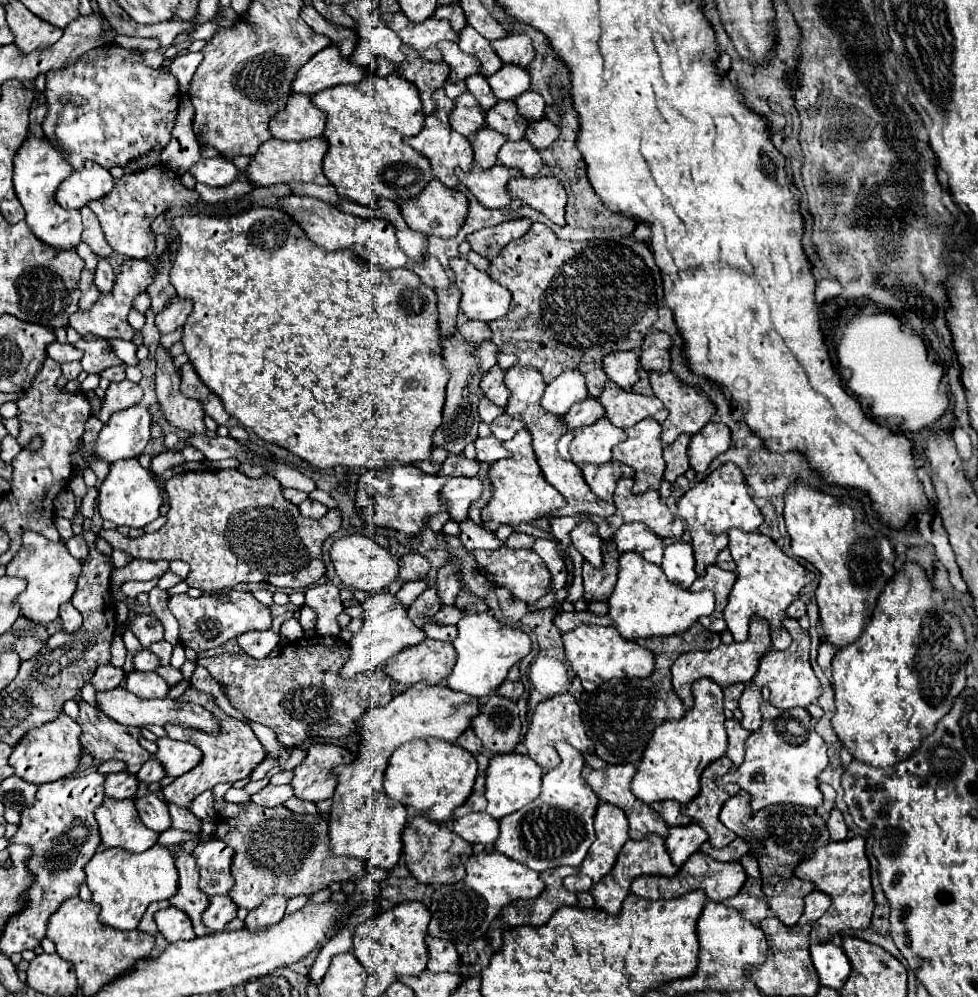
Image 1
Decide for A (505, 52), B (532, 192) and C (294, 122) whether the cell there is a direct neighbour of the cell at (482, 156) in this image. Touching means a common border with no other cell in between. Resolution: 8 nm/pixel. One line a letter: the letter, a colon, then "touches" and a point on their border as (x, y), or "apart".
A: apart
B: apart
C: apart

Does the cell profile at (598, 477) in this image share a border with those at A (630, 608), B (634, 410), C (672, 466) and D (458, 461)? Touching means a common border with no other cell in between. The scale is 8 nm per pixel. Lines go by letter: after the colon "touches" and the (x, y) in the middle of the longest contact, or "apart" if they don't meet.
A: apart
B: apart
C: apart
D: apart

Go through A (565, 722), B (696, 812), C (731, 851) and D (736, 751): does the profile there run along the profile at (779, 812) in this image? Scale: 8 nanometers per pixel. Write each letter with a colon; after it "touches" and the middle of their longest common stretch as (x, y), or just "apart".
A: apart
B: touches (719, 817)
C: touches (745, 840)
D: apart

